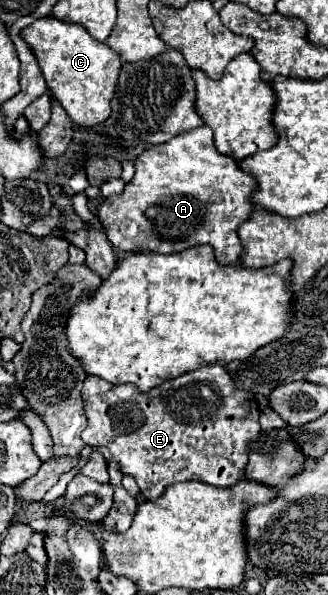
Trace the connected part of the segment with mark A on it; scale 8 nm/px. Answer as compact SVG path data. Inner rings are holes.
M200 126L182 132L170 142L150 146L134 162L136 174L120 198L106 198L98 218L108 230L108 240L128 252L182 252L196 244L210 244L218 262L238 264L244 248L238 226L254 212L252 194L258 182L230 156L214 148L214 132Z

